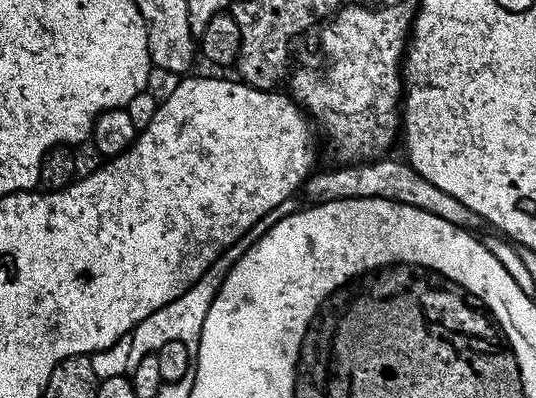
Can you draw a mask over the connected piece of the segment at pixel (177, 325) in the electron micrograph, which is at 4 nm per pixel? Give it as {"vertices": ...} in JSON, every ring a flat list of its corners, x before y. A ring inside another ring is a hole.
{"vertices":[[237,243,224,250,210,268,200,277,195,285,191,285,178,299,166,303,158,311,154,311,146,319,142,319,134,330,132,337,132,350,130,351,130,362,135,363,143,357,149,356,150,351,161,349,166,343,177,341,186,347,190,354,196,354,200,346,200,336,202,335,202,323,206,323,206,315,212,306,213,296,220,284,224,282,224,276,232,270,232,265,244,254,245,246]]}

